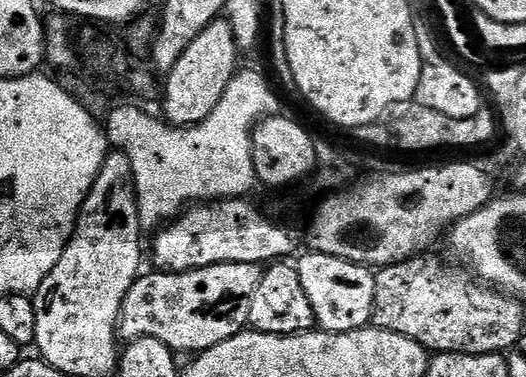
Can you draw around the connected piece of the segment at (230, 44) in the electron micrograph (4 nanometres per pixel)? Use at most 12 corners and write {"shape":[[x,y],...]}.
{"shape":[[217,18],[165,75],[165,121],[209,116],[240,69]]}

